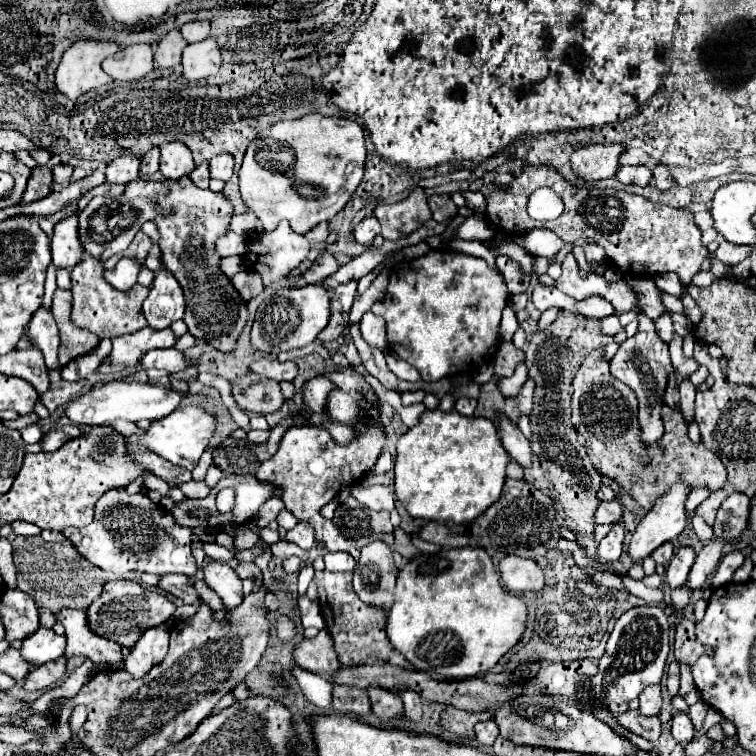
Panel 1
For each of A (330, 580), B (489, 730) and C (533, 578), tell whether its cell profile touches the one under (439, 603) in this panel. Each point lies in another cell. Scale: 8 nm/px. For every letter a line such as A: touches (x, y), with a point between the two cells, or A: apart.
A: touches (386, 634)
B: apart
C: touches (503, 585)

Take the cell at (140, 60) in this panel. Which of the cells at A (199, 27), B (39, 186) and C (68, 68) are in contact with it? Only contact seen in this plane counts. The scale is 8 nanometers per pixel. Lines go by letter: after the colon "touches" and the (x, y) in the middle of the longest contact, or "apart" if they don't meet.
A: apart
B: apart
C: touches (103, 61)

